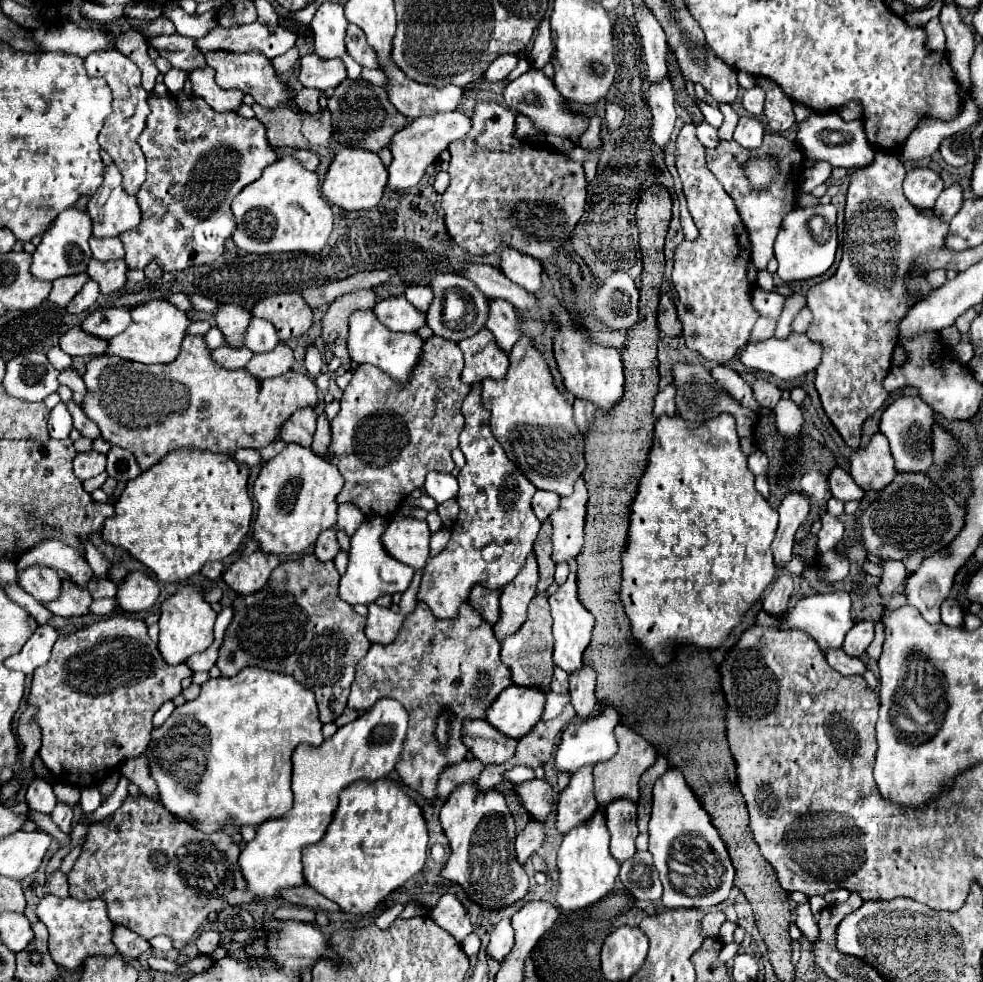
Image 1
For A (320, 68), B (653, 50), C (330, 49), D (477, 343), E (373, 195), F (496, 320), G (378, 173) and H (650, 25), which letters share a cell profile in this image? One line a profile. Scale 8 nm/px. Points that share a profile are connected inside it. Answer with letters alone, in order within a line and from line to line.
A
B H
C
D
E G
F

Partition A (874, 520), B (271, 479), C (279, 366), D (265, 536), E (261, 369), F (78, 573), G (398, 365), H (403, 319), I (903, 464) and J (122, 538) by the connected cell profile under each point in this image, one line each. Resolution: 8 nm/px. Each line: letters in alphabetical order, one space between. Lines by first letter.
A
B D
C E
F
G
H
I
J

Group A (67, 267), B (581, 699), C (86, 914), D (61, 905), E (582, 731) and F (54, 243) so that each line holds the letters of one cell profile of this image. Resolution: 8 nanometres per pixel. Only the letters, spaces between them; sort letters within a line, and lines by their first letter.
A F
B
C D
E

